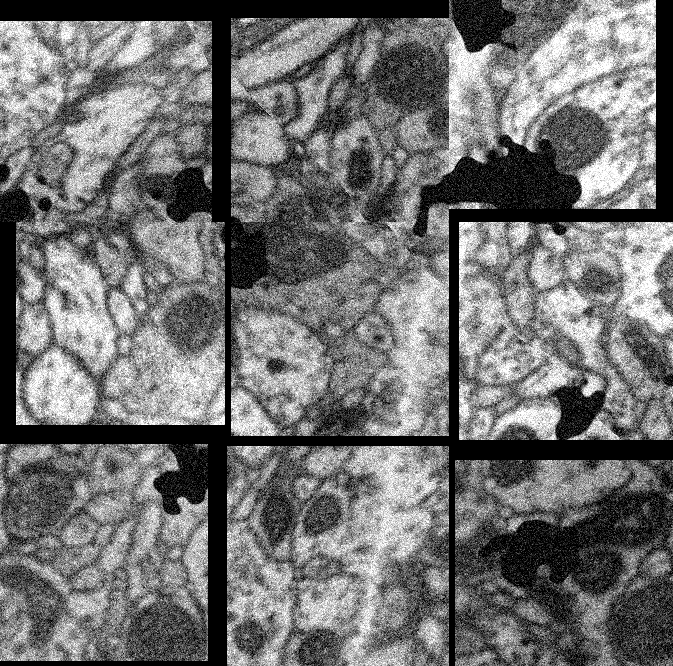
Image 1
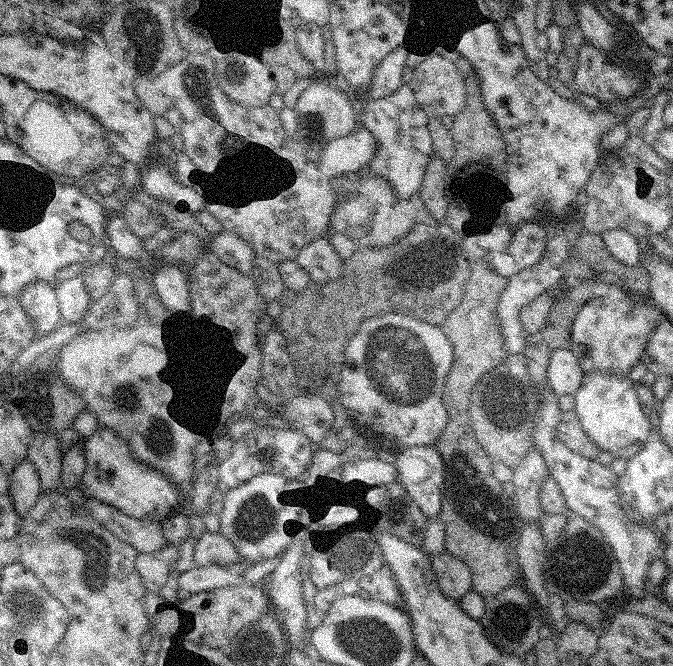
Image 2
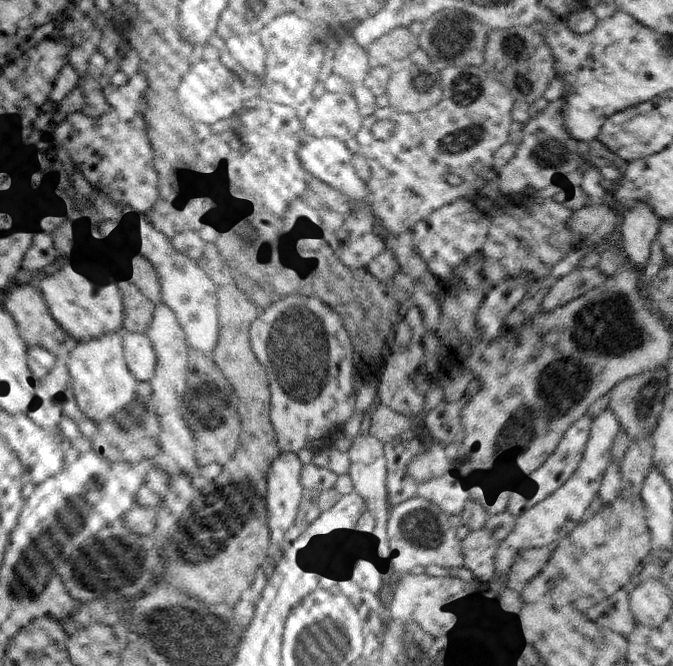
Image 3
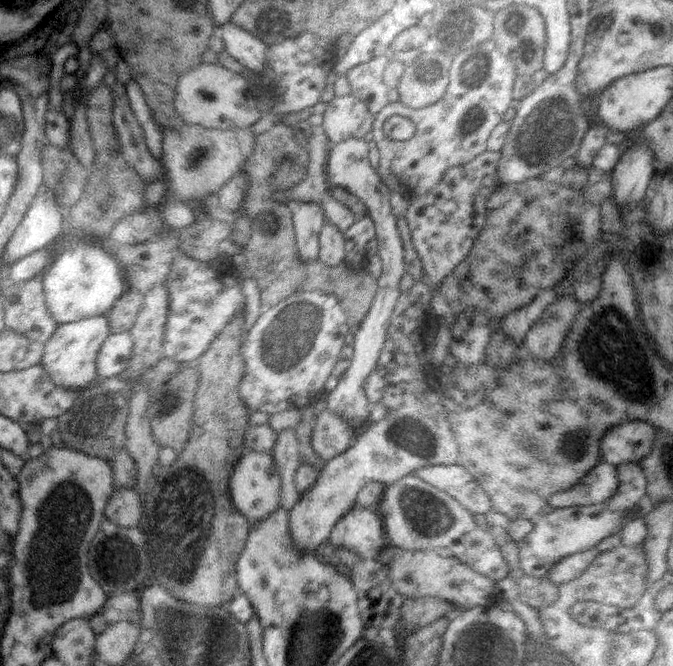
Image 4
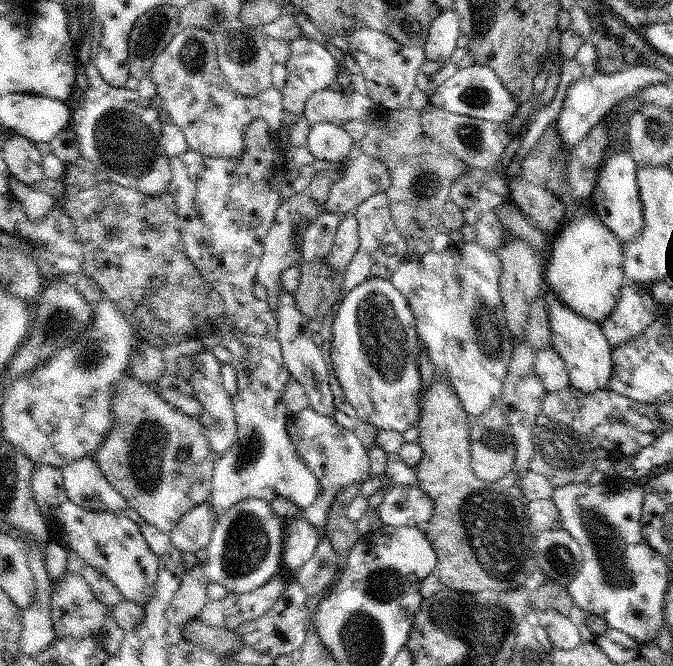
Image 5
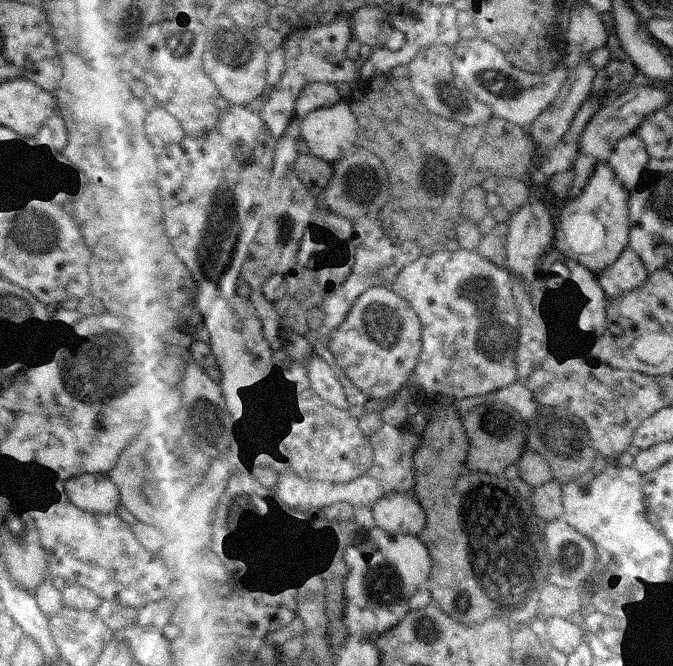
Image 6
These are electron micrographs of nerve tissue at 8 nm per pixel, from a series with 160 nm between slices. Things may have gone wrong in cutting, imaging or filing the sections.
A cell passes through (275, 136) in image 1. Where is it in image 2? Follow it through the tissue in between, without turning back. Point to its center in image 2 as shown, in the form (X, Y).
(349, 156)

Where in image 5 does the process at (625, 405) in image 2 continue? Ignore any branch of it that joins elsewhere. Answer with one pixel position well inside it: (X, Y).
(580, 344)

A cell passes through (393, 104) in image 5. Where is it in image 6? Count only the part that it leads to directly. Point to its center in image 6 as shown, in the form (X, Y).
(372, 26)

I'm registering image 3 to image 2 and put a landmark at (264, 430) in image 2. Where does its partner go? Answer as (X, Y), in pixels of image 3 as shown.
(413, 442)

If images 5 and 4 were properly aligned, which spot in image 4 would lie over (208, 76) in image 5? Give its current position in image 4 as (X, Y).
(466, 84)

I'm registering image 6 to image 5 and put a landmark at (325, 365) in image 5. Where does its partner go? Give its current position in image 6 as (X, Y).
(320, 356)

